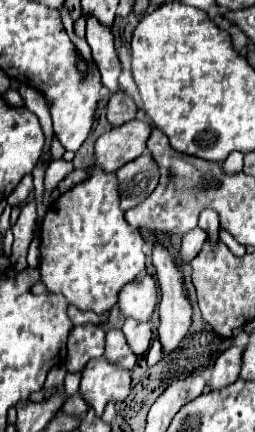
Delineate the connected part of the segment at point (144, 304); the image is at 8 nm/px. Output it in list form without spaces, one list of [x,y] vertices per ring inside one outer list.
[[[144,275],[124,285],[124,291],[120,291],[116,305],[124,317],[132,317],[136,321],[150,321],[156,303],[158,303],[156,281],[154,277]]]

